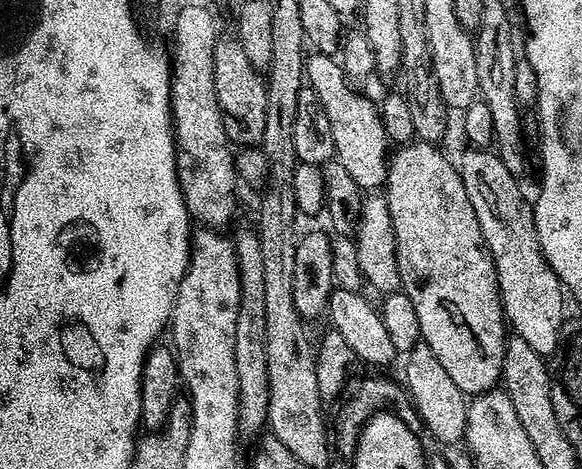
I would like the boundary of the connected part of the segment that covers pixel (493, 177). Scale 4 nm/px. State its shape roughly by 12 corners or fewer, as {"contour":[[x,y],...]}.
{"contour":[[468,147],[459,177],[495,263],[504,317],[554,357],[565,289],[534,207],[499,155]]}

